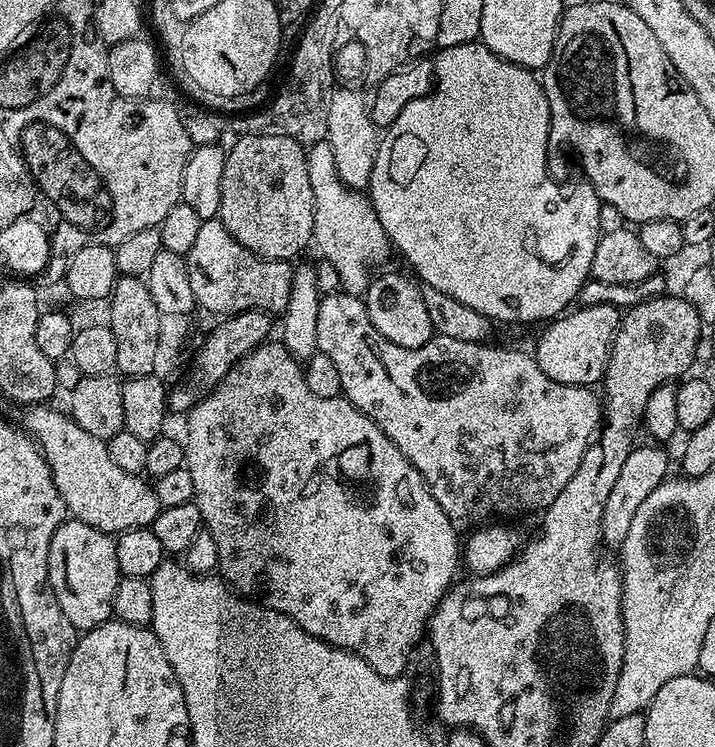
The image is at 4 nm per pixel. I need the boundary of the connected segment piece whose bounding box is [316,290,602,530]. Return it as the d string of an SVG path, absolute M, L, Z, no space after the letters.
M335 290L329 294L321 295L318 306L318 326L316 327L316 347L326 358L332 359L338 374L342 377L342 395L349 400L366 418L370 418L406 454L409 462L422 474L422 478L428 483L430 494L434 494L434 502L442 506L446 518L458 530L475 530L487 525L495 516L520 516L523 512L543 513L562 494L566 482L574 478L582 458L586 454L589 444L593 443L594 437L599 433L602 423L602 400L596 396L591 387L582 384L563 384L554 382L554 378L546 378L542 374L542 366L538 366L535 355L531 351L519 352L516 348L495 348L495 343L481 342L478 340L459 340L458 338L446 338L445 336L433 335L426 346L417 348L403 348L394 346L378 330L374 330L374 322L370 322L368 305L361 297L352 296L349 292Z

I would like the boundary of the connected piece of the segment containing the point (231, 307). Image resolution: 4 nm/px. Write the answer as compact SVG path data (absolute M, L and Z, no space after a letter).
M219 218L201 220L194 246L190 246L186 257L190 270L190 286L194 289L197 305L208 312L224 312L220 314L235 314L237 312L267 312L269 314L283 313L290 302L293 265L287 260L264 260L255 256L246 246L242 246L226 230Z

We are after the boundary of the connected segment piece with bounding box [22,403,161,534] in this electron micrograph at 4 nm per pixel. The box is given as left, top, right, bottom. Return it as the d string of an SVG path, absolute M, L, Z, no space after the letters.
M42 403L25 407L22 427L42 449L52 471L54 486L58 486L58 494L62 494L67 515L73 520L86 522L86 526L94 526L94 530L109 534L151 526L161 510L155 487L143 475L126 474L126 470L121 470L111 460L107 443L94 438L94 434L86 434L86 430L82 430L82 426L78 426L78 422L74 422L67 411L59 412L56 408L48 407L52 406Z

